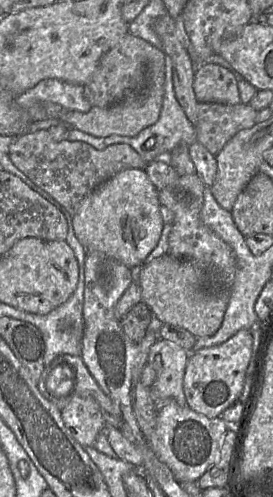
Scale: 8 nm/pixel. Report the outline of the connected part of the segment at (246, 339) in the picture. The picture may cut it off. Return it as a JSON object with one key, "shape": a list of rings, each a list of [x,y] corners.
{"shape":[[[241,329],[222,344],[202,348],[187,360],[183,389],[188,407],[208,418],[221,416],[241,395],[252,357],[253,335]]]}

